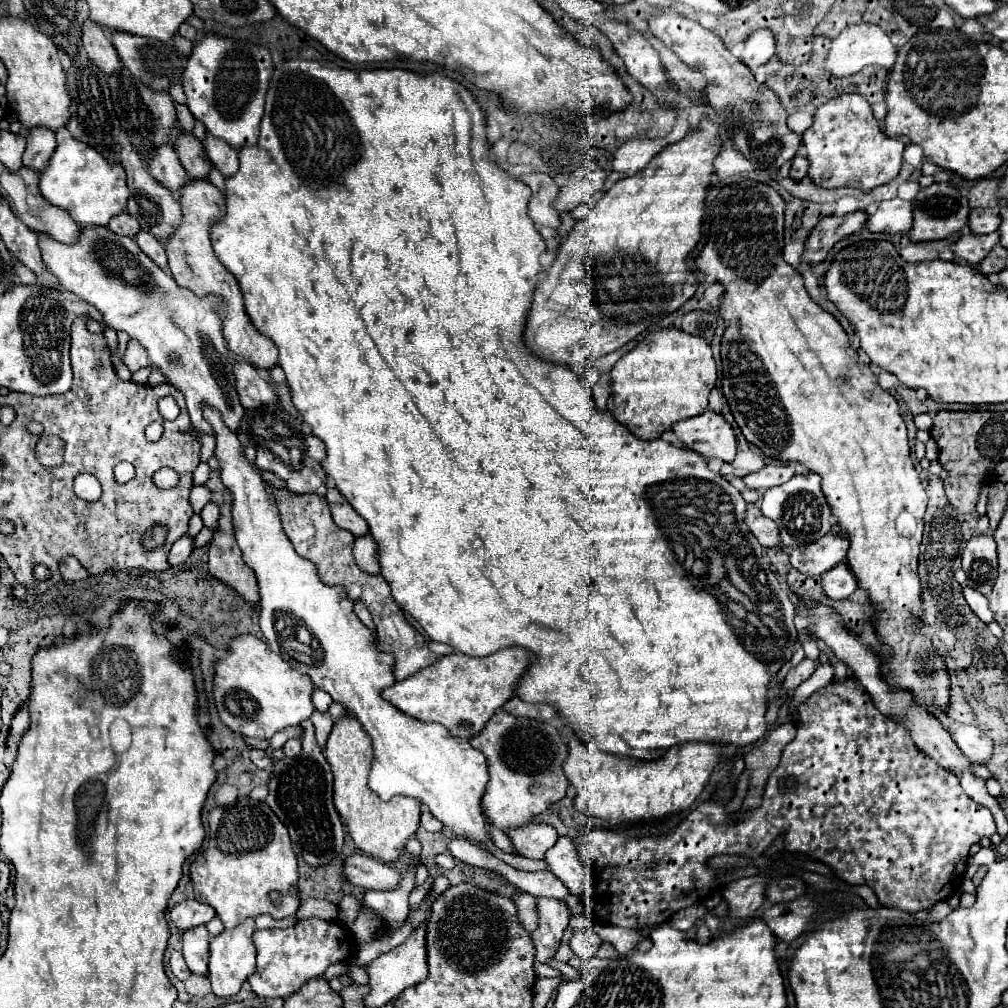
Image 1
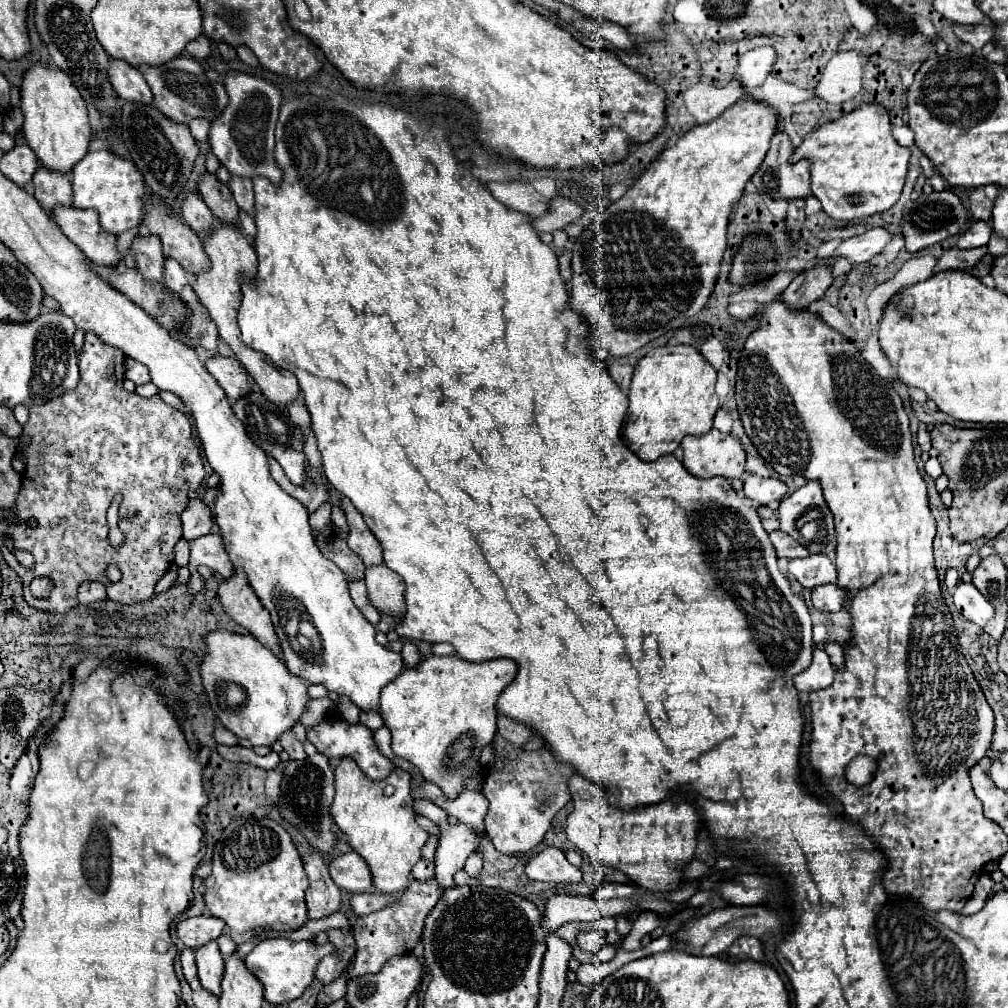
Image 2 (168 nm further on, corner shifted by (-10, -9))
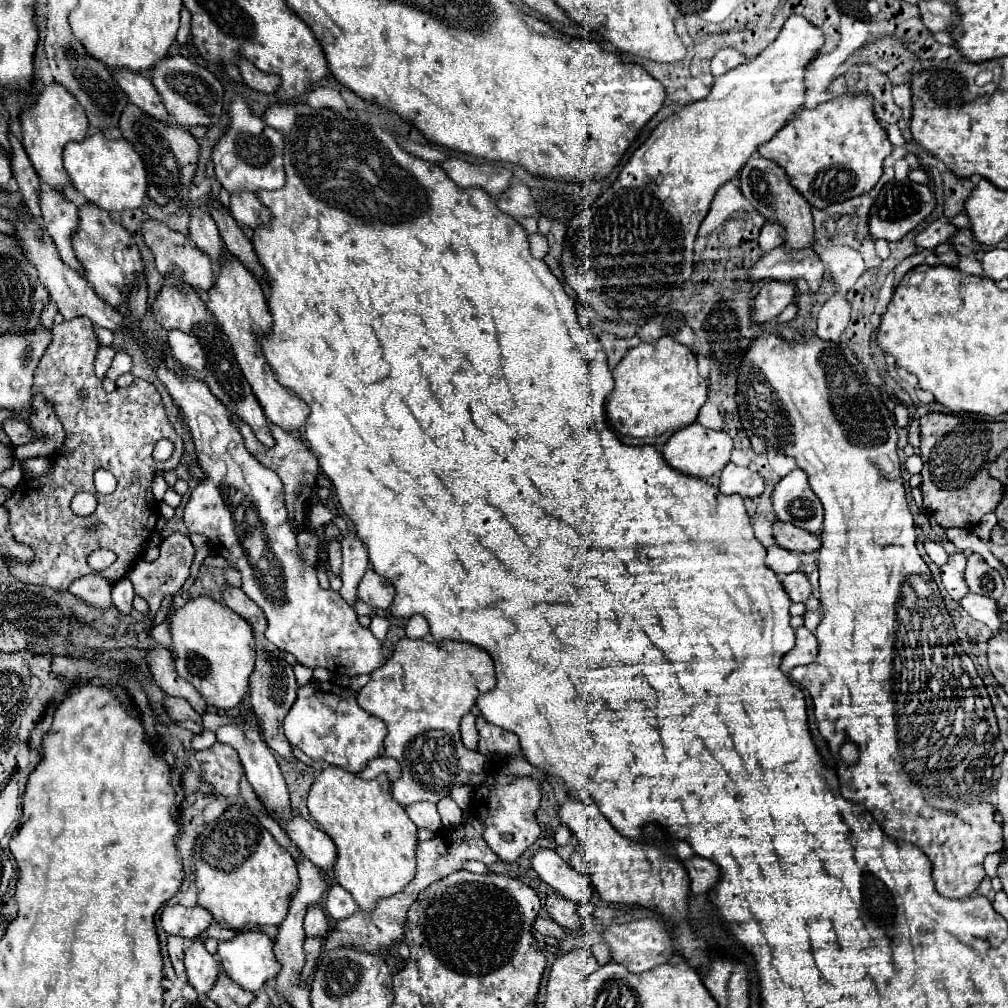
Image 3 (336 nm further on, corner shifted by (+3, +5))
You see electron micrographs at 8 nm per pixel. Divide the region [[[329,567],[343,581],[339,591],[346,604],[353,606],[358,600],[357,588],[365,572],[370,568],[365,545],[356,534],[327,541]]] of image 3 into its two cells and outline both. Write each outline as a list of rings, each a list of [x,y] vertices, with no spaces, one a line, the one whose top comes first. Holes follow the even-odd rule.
[[[355,533],[348,534],[348,536],[341,538],[340,542],[342,548],[342,564],[340,578],[343,581],[343,585],[339,593],[341,597],[343,597],[343,600],[345,600],[346,604],[353,606],[355,605],[355,601],[358,600],[357,588],[359,582],[361,582],[363,575],[365,575],[365,572],[367,572],[367,570],[370,568],[370,564],[365,545],[363,541],[359,539],[359,537],[356,537]]]
[[[340,539],[328,540],[326,550],[328,552],[328,566],[331,567],[335,575],[341,576],[342,548]]]

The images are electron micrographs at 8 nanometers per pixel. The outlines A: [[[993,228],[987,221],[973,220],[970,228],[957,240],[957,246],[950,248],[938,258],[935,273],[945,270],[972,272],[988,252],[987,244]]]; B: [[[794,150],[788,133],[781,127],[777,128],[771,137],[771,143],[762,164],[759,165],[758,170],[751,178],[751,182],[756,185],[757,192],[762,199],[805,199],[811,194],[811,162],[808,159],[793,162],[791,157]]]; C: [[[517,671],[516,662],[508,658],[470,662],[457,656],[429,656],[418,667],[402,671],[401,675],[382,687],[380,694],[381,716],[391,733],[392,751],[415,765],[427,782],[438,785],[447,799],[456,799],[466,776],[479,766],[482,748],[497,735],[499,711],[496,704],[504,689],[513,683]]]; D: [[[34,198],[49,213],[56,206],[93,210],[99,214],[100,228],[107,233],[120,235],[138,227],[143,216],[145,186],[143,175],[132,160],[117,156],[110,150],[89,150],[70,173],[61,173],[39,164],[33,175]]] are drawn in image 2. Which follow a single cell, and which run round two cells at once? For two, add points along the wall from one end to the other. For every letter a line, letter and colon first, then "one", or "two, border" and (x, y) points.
A: two, border (956, 246), (961, 249), (986, 246)
B: one
C: one
D: two, border (70, 173), (71, 204), (73, 206)

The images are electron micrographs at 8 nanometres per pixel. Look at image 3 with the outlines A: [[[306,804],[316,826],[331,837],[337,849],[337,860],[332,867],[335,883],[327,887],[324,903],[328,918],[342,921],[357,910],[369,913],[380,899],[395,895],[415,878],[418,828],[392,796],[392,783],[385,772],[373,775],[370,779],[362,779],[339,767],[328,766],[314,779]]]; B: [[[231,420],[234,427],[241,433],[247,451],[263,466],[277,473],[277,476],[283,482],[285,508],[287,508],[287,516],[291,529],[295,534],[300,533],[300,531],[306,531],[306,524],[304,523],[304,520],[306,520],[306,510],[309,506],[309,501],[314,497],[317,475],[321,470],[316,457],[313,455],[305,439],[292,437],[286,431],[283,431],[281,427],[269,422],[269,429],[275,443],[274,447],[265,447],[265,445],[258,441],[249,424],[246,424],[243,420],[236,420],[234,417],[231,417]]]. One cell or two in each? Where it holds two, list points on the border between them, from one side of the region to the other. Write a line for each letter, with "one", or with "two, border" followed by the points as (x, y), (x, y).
A: two, border (335, 883), (338, 883), (351, 895), (358, 909)
B: one

